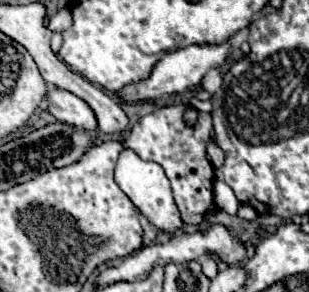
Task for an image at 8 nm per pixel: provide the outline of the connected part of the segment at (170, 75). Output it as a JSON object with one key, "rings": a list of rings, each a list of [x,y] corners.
{"rings":[[[221,42],[221,44],[193,44],[193,46],[187,46],[187,48],[179,48],[175,52],[169,52],[163,60],[157,62],[157,66],[153,68],[153,74],[143,80],[141,84],[133,84],[129,88],[123,88],[117,96],[127,100],[127,102],[133,102],[133,100],[153,100],[153,98],[159,98],[159,96],[165,96],[165,94],[175,94],[175,92],[185,92],[185,90],[191,90],[195,86],[199,86],[199,82],[203,80],[203,76],[213,70],[213,68],[219,68],[225,64],[227,56],[229,56],[229,50],[231,50],[231,44],[229,42]]]}

